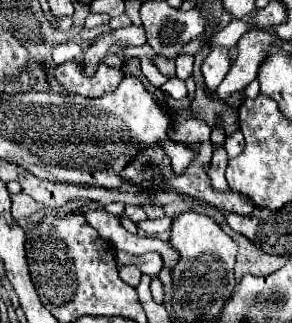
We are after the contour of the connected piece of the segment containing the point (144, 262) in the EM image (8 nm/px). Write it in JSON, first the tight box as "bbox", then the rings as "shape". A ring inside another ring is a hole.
{"bbox":[116,251,164,277],"shape":[[[116,251],[116,263],[118,267],[124,267],[124,265],[136,265],[142,275],[150,275],[150,277],[156,277],[164,265],[162,257],[158,253],[144,253],[144,255],[128,255],[124,251]]]}

